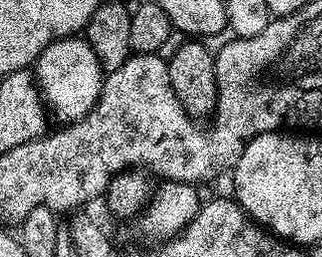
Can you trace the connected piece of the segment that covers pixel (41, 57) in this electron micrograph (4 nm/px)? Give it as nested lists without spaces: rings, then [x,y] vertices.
[[[81,36],[62,38],[47,45],[36,58],[33,74],[46,107],[63,124],[79,121],[95,107],[105,77],[92,46]]]

